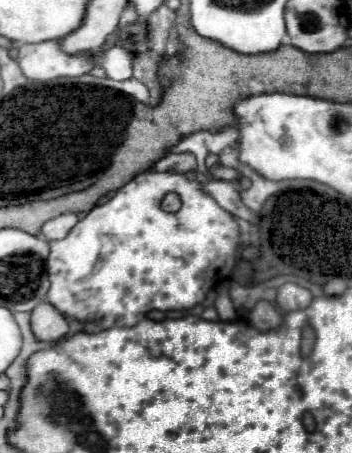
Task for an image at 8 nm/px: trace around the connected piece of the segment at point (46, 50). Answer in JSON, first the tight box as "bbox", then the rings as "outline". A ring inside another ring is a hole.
{"bbox":[17,40,99,80],"outline":[[[59,40],[23,44],[17,58],[29,80],[55,80],[61,76],[83,76],[99,64],[99,54],[63,54]]]}

